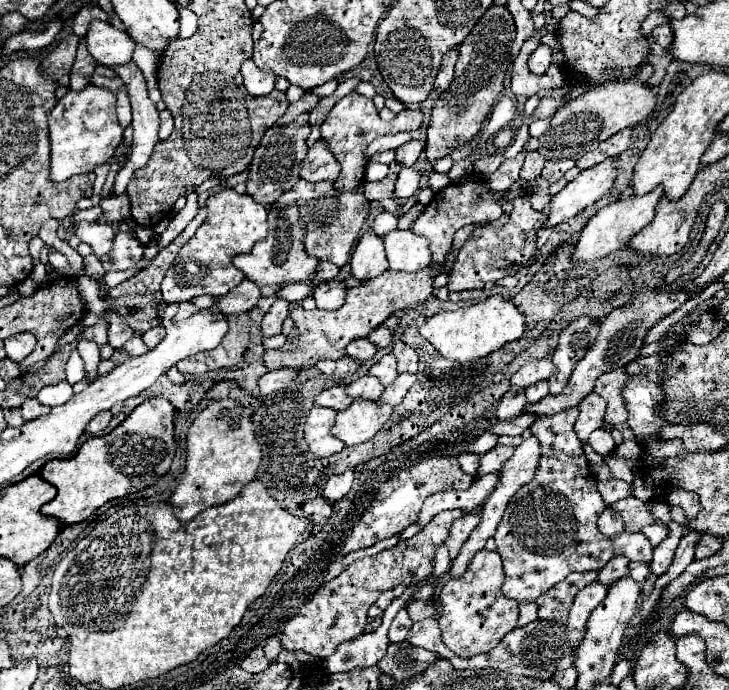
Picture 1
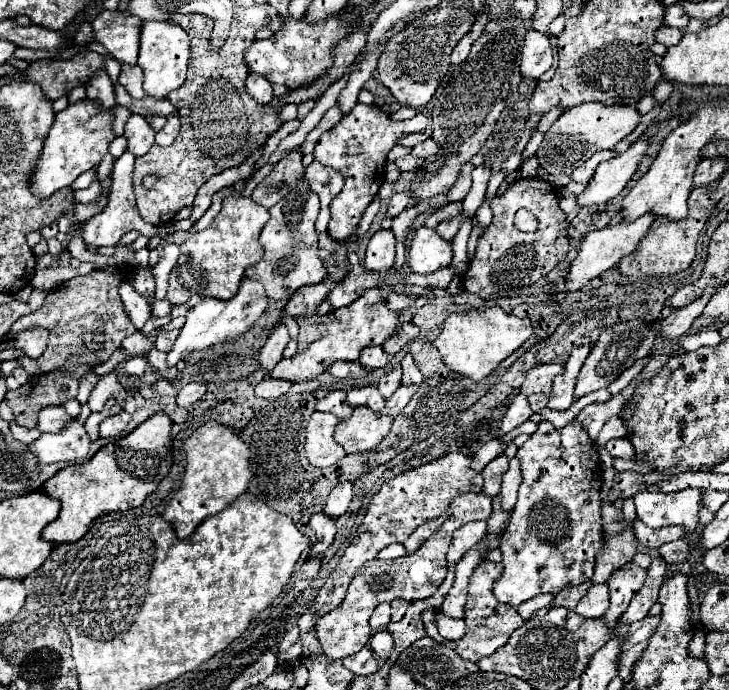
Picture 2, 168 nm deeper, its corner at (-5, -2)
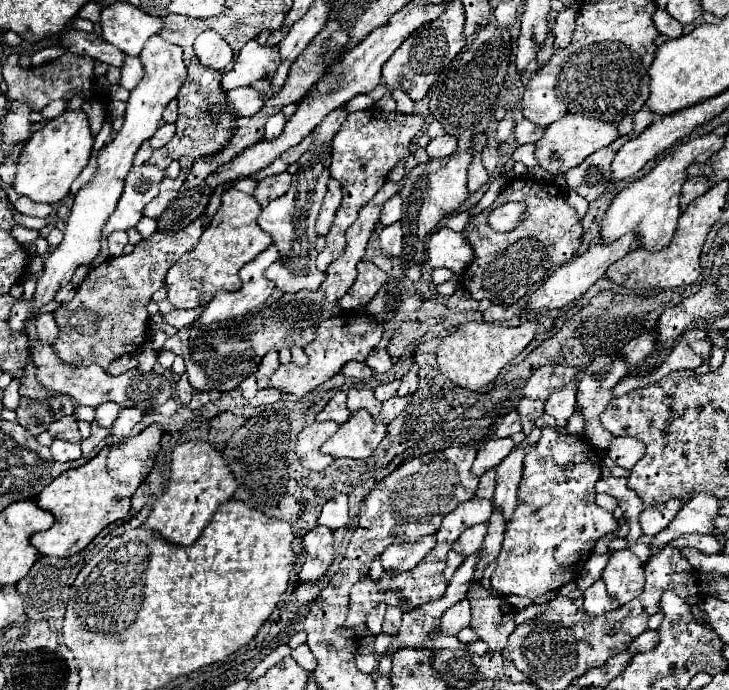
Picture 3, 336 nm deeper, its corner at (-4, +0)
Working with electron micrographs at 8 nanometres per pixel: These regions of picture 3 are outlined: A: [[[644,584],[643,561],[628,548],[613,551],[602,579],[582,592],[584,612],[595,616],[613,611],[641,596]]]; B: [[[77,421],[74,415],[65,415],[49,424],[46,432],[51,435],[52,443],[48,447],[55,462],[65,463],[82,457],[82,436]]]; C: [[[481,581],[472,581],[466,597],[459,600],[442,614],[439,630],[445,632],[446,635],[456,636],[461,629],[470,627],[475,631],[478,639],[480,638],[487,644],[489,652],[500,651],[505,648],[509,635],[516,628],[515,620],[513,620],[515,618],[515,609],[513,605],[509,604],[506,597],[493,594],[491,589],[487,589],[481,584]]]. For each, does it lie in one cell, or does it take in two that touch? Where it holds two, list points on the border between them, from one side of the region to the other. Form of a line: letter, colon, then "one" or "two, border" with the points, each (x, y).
A: two, border (602, 579), (606, 591), (619, 605)
B: two, border (52, 439), (57, 437), (69, 441), (80, 441)
C: two, border (467, 597), (471, 617), (469, 621), (470, 626)

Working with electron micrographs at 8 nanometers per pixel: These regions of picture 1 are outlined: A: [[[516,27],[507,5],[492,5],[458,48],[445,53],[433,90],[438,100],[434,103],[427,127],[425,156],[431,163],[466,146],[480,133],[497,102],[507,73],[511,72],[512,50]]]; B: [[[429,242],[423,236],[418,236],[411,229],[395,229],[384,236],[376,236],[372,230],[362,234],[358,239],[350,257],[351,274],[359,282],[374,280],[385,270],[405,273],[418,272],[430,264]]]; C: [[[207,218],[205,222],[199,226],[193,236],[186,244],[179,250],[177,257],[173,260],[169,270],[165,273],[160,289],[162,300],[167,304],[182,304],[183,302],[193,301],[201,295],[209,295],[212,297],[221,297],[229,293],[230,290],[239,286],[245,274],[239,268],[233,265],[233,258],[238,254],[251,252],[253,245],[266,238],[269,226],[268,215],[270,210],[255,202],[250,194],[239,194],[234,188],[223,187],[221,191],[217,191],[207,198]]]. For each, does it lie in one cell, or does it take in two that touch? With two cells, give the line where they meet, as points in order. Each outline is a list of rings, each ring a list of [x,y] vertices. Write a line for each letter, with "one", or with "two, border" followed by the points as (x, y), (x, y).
A: two, border (458, 48), (457, 58), (453, 66), (452, 82), (439, 99)
B: two, border (382, 237), (381, 243), (389, 268)
C: one

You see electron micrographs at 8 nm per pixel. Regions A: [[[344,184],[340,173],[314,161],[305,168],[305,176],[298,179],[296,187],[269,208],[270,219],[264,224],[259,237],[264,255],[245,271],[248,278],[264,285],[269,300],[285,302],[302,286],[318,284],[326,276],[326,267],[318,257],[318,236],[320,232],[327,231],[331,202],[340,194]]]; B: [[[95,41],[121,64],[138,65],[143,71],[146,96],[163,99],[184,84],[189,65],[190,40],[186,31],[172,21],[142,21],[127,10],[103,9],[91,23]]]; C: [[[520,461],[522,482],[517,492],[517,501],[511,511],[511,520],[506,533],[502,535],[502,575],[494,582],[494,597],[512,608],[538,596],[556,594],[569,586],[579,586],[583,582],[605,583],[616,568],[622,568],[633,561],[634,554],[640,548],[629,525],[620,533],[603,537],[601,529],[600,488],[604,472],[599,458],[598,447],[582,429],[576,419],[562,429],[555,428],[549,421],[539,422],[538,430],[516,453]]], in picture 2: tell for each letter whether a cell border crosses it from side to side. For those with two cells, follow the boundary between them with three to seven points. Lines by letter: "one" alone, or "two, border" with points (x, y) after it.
A: two, border (305, 176), (309, 187), (318, 196), (320, 203), (314, 223), (314, 228), (318, 233)
B: two, border (143, 21), (139, 33), (137, 64)
C: two, border (605, 537), (602, 546), (595, 554), (591, 580)

